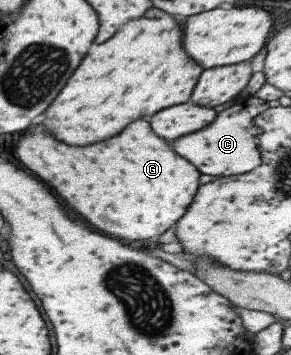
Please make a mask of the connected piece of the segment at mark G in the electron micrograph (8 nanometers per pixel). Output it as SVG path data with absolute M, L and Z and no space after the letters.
M142 119L126 125L116 137L86 147L70 147L54 141L46 133L30 133L20 139L16 155L24 167L36 171L34 175L44 181L62 199L62 203L76 215L80 215L88 225L106 235L126 241L156 241L160 233L170 229L178 221L178 217L186 213L186 207L192 203L192 197L198 189L200 173L188 161L176 157L176 153L172 153L168 145L160 141L160 137L156 137L150 131L148 123Z

